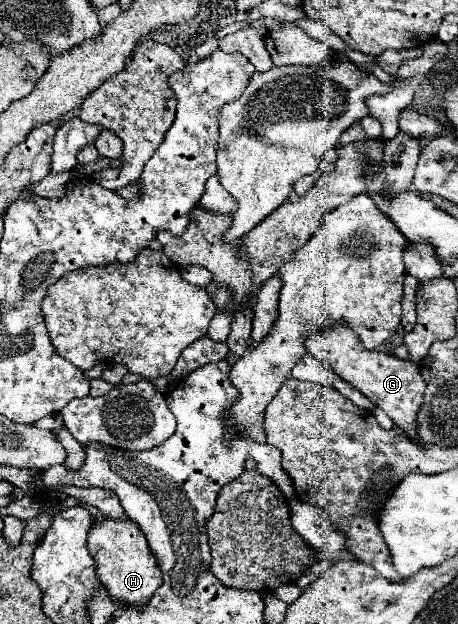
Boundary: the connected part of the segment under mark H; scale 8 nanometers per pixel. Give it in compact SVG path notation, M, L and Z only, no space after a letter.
M107 518L103 522L95 522L89 530L89 552L97 560L97 574L101 582L107 586L107 592L113 600L121 602L129 608L143 608L153 592L161 586L161 570L153 550L149 548L145 534L131 520L113 520Z

